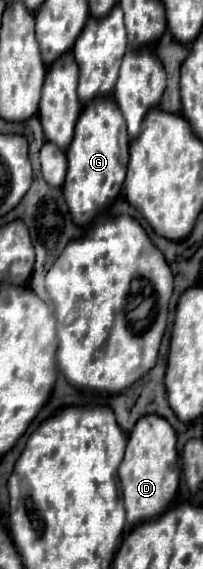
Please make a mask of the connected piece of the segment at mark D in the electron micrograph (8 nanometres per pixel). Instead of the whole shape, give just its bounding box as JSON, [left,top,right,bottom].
[119,414,181,526]

